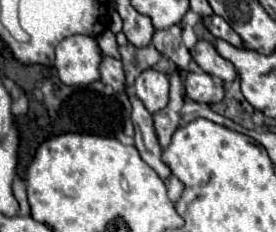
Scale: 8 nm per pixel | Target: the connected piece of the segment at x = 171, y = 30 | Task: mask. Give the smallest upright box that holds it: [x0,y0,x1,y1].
[152,25,192,75]

